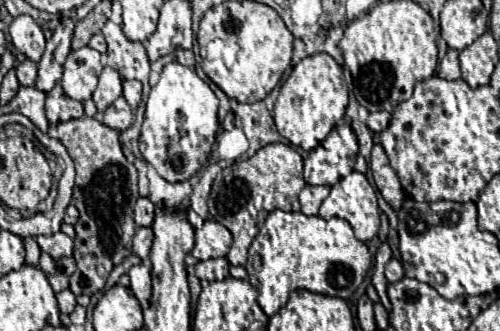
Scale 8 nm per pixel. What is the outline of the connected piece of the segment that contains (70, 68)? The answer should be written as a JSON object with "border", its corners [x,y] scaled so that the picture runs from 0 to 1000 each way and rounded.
{"border":[[[178,139],[162,151],[146,151],[126,193],[122,260],[130,284],[158,308],[178,302],[194,260],[194,236],[202,211],[206,211],[206,181],[194,151]]]}

